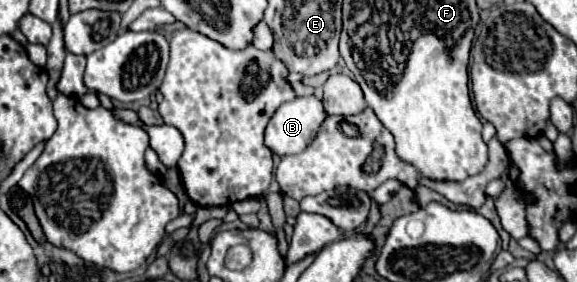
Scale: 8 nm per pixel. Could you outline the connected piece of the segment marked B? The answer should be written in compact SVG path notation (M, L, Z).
M295 97L273 113L265 129L265 145L279 157L301 153L315 139L323 117L323 103L317 97Z

